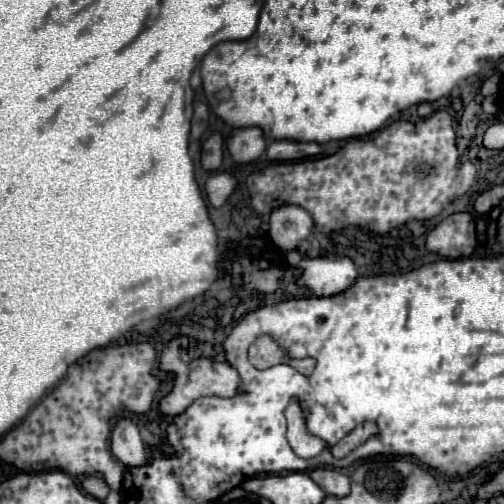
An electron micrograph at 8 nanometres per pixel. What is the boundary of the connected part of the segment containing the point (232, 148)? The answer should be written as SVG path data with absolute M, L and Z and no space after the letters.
M239 128L233 130L227 140L227 150L231 158L239 164L257 160L265 152L265 138L259 128Z

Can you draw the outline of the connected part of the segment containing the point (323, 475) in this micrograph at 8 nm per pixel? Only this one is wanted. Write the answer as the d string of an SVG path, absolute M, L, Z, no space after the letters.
M315 468L315 470L309 472L309 476L311 476L311 480L315 484L319 484L325 490L325 494L343 498L343 496L347 496L351 492L349 476L333 470L333 468Z

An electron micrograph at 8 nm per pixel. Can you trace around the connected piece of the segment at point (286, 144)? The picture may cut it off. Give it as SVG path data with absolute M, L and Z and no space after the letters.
M277 140L269 142L267 146L267 158L273 162L289 162L289 160L303 160L311 158L323 152L321 144L313 142L289 142L289 140Z

